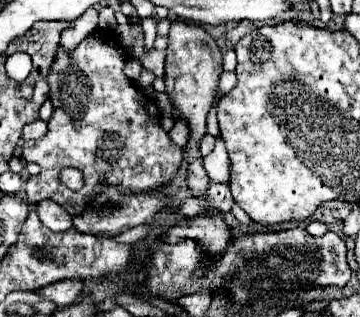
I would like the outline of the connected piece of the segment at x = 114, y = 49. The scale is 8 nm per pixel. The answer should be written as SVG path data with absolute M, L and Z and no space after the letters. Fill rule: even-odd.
M84 38L82 44L72 52L66 54L62 48L58 52L56 62L52 64L52 70L48 74L50 82L50 102L54 104L54 114L48 122L48 134L40 140L28 140L22 146L22 156L26 162L36 162L42 172L34 178L30 178L24 184L24 192L30 204L38 204L42 200L54 200L62 208L66 208L68 214L76 216L82 214L84 208L92 202L96 196L96 186L112 184L122 194L142 194L152 192L162 186L168 186L174 174L180 168L180 162L184 158L184 152L180 146L176 146L168 134L160 128L160 112L150 102L146 94L142 94L132 80L124 76L124 64L126 64L126 52L112 40L100 42L96 38ZM62 168L76 168L84 174L84 188L82 190L70 190L60 184L60 170Z

